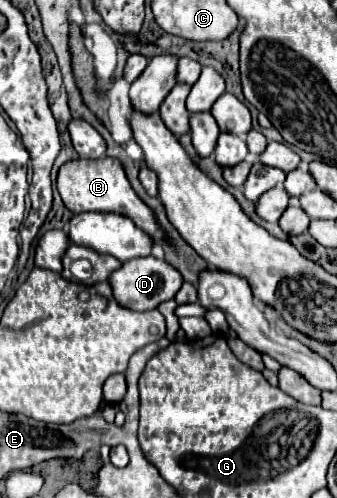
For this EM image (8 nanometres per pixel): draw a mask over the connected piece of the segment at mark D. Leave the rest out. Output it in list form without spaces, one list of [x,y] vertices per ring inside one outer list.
[[[146,256],[146,258],[132,258],[132,260],[124,262],[120,270],[110,274],[108,282],[112,286],[114,300],[120,306],[134,310],[134,312],[148,312],[148,310],[154,310],[158,304],[174,298],[174,294],[182,286],[182,276],[168,262],[158,260],[154,256]]]

